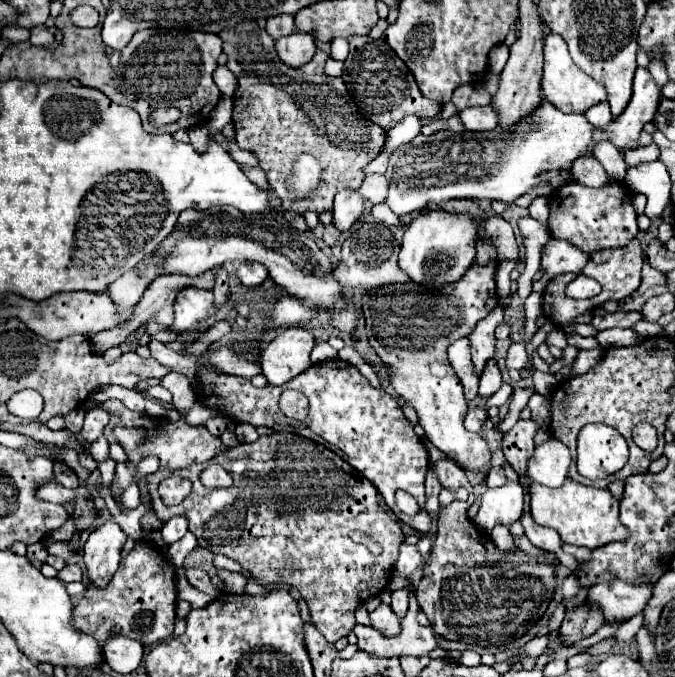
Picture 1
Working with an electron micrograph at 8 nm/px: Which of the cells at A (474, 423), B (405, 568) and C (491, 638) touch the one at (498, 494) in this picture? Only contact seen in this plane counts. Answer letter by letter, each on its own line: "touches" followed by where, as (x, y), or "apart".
A: apart
B: apart
C: touches (480, 527)

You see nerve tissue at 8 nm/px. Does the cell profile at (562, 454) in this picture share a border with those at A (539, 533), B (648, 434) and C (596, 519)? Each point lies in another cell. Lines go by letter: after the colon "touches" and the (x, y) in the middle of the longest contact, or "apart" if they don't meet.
A: apart
B: apart
C: touches (548, 485)

